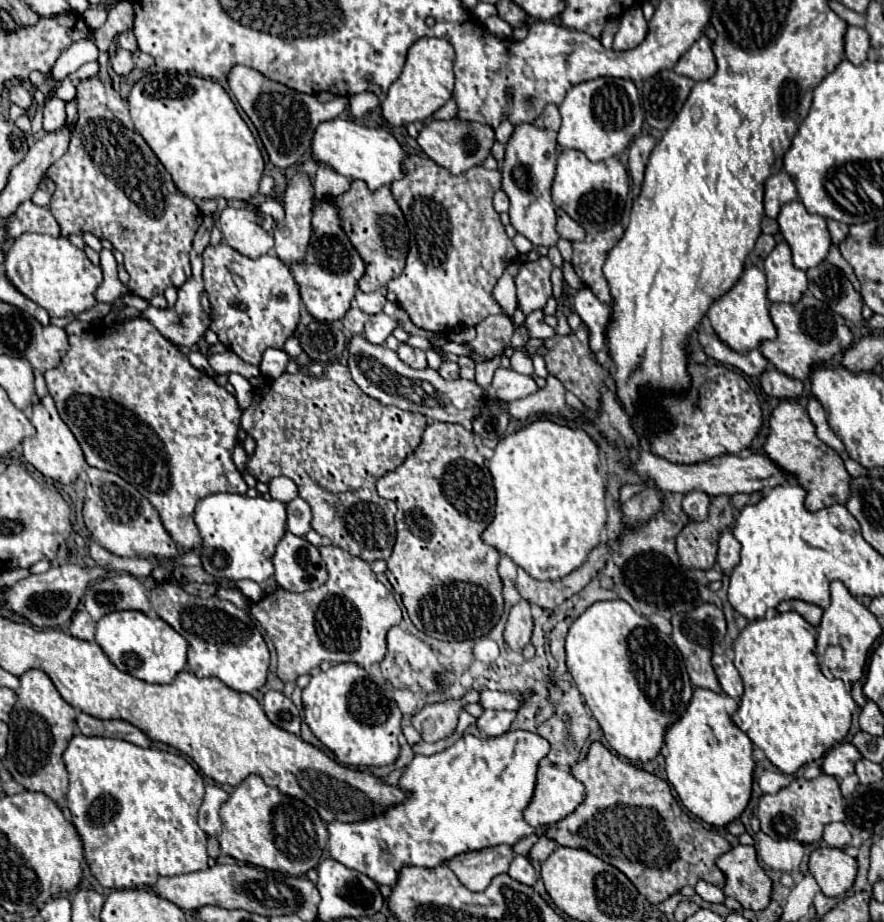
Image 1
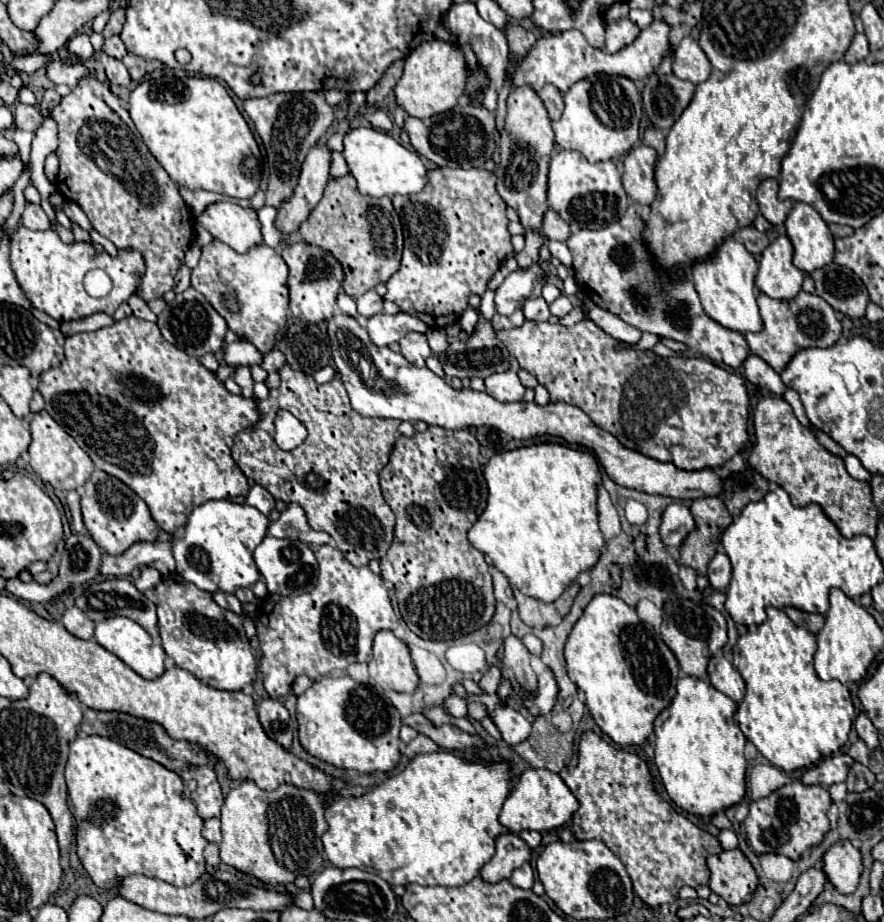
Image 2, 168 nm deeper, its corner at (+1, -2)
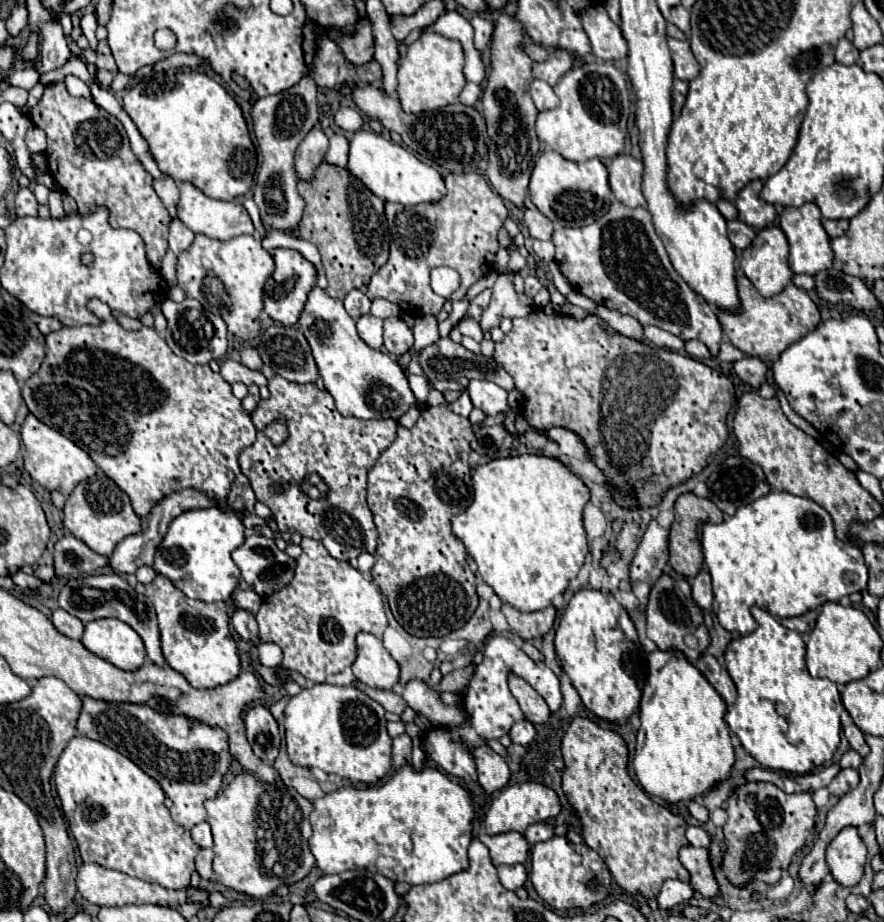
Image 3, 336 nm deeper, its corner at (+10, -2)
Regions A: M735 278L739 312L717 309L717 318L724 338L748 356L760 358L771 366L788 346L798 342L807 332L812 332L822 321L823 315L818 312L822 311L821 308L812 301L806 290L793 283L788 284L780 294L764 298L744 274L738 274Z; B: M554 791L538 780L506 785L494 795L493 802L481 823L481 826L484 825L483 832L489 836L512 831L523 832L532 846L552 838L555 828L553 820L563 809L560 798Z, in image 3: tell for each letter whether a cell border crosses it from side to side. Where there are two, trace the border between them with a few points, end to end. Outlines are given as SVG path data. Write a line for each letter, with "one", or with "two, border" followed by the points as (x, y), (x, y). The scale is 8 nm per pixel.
A: one
B: two, border (552, 822), (549, 820), (532, 823), (525, 832)

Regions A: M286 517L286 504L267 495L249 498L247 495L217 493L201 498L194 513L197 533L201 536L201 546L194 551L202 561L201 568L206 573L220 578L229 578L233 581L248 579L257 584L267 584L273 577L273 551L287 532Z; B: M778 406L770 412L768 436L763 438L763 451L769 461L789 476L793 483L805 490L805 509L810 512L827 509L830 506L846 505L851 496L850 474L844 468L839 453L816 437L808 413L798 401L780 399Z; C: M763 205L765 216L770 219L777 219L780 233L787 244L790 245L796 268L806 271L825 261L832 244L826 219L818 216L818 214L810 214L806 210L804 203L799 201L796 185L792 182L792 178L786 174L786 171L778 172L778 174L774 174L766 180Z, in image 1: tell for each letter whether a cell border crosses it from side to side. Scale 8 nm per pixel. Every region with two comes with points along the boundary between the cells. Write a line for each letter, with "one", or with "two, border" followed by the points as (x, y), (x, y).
A: one
B: one
C: two, border (798, 200), (787, 201), (779, 209), (777, 218)

